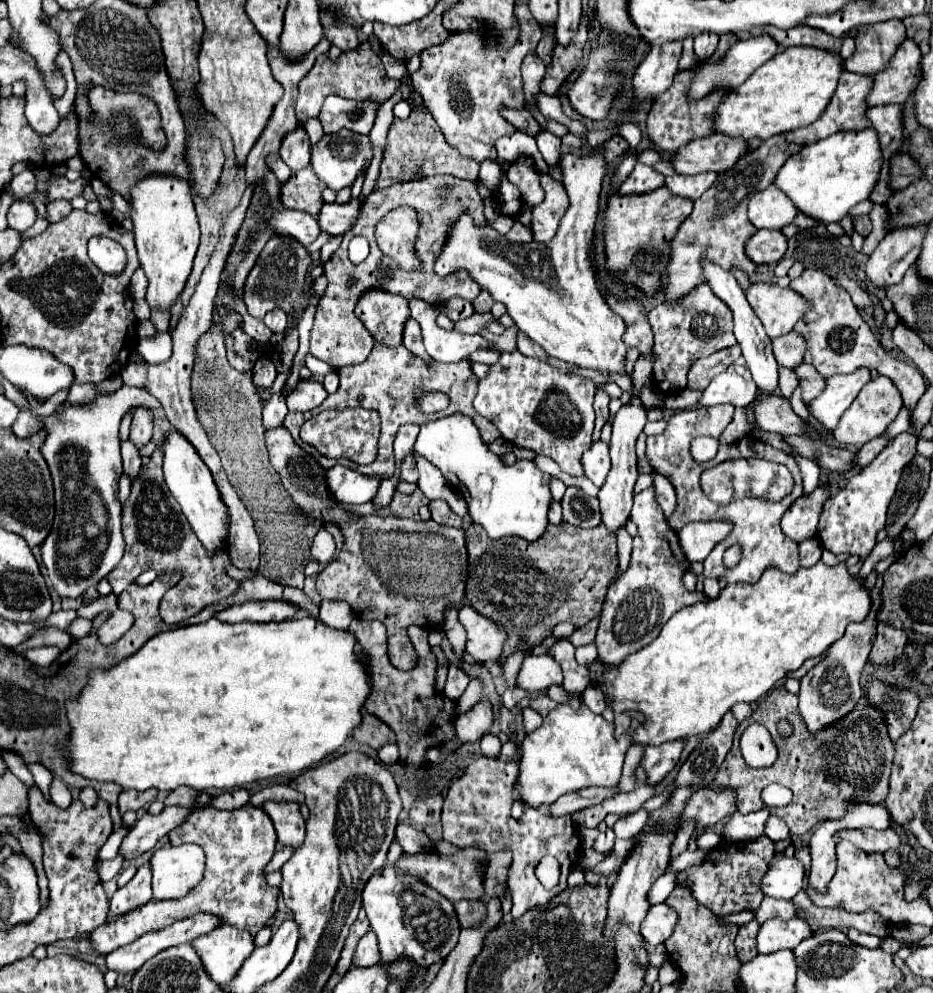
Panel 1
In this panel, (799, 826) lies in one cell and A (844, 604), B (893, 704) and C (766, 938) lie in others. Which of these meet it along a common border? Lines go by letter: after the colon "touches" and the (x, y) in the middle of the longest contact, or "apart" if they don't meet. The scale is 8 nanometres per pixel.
A: touches (769, 690)
B: touches (884, 716)
C: apart

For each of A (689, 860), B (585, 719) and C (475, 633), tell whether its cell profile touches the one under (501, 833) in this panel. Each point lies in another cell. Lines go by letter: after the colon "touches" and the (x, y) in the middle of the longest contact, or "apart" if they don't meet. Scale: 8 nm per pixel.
A: apart
B: touches (515, 780)
C: apart

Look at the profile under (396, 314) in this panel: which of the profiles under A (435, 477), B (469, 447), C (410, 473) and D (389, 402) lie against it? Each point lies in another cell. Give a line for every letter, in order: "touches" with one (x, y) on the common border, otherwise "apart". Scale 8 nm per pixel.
A: apart
B: apart
C: apart
D: touches (388, 345)

